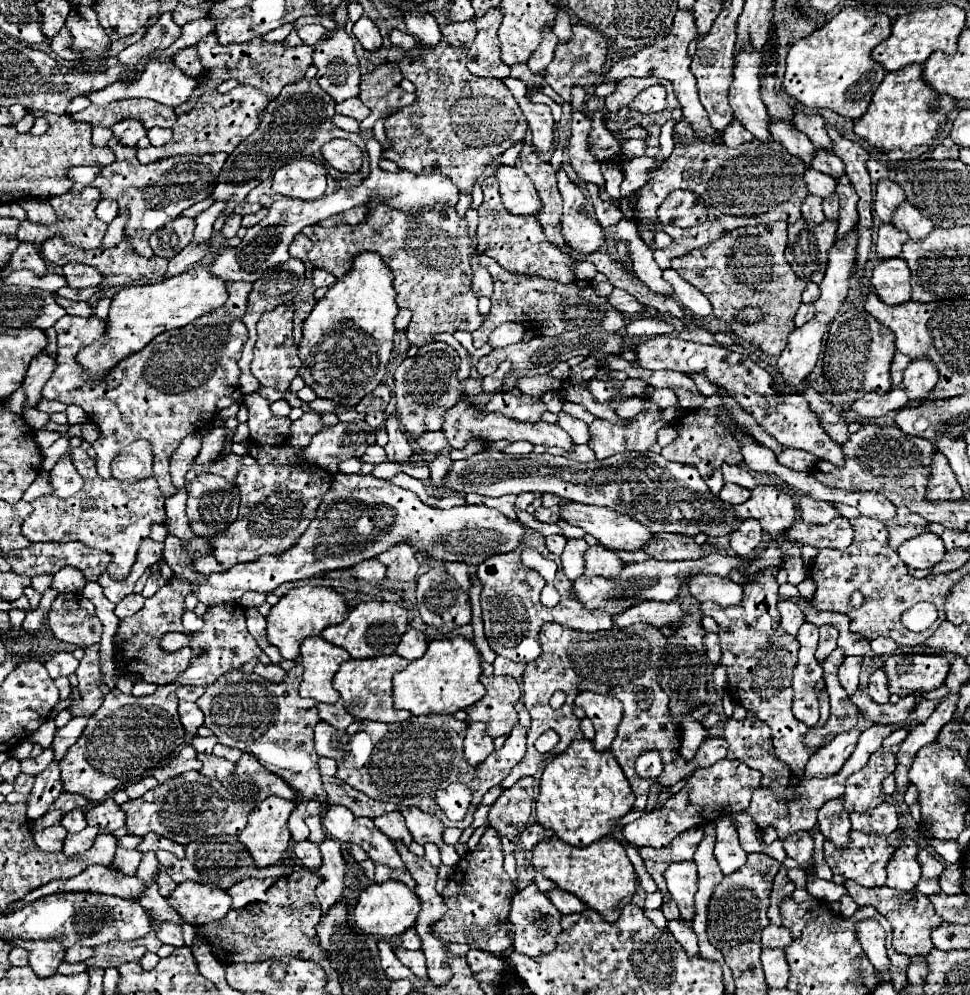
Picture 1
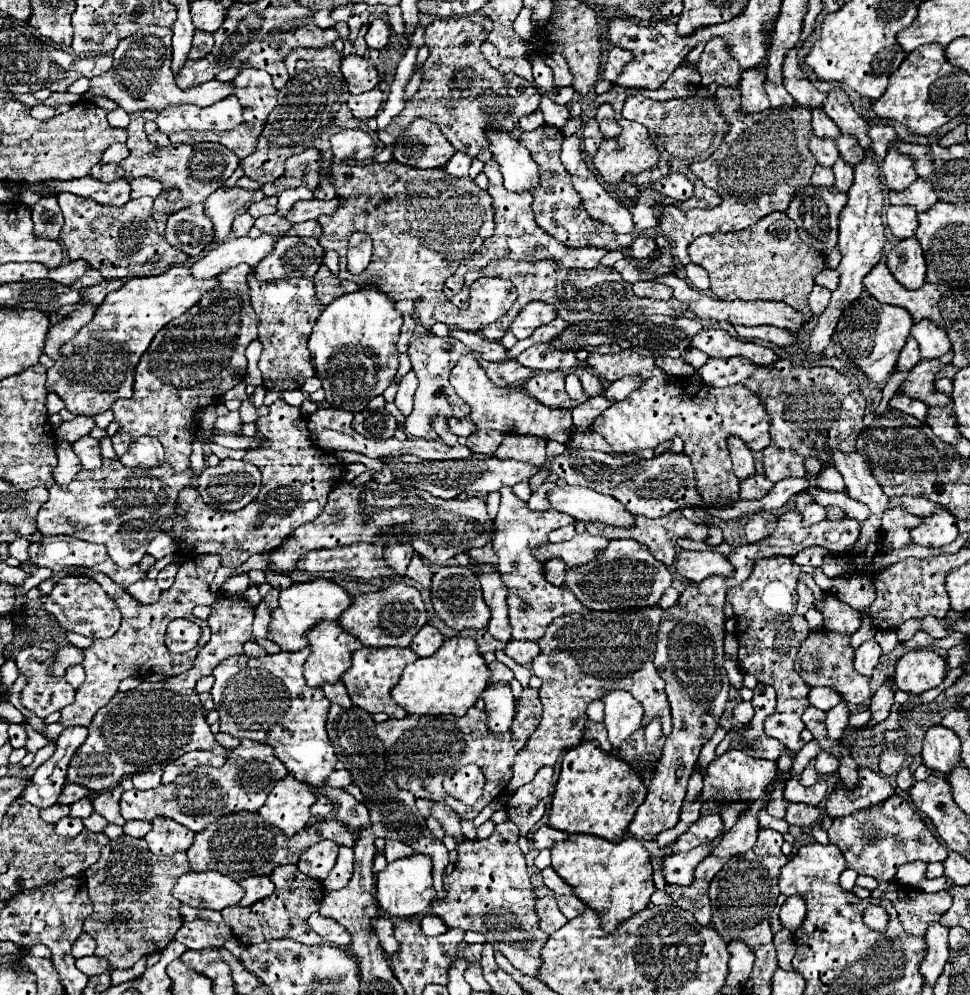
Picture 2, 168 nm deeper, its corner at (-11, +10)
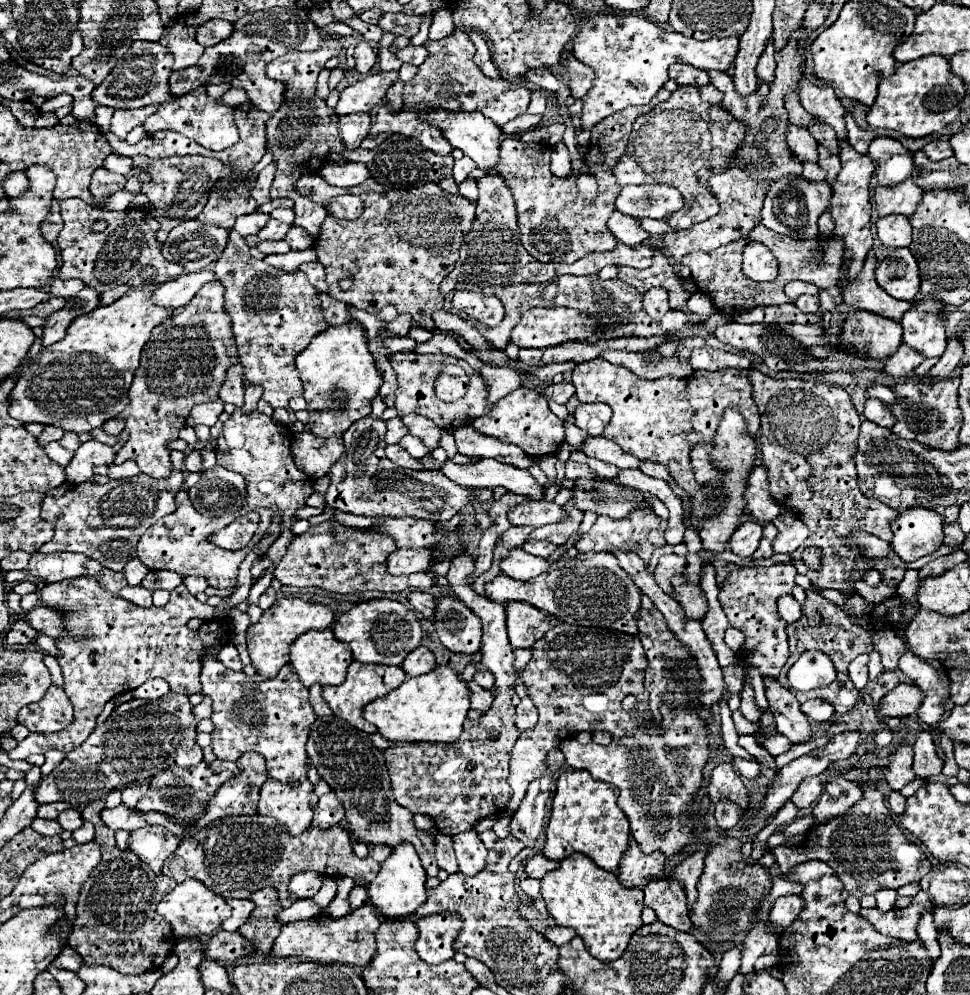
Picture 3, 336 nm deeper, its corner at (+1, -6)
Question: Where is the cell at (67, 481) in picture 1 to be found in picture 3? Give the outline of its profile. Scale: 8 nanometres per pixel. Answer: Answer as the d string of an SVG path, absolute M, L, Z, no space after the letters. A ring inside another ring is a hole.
M88 440L84 444L80 444L80 448L74 452L74 458L70 460L68 466L64 466L66 472L66 480L70 484L80 484L86 482L94 472L96 466L102 464L112 464L114 462L114 452L110 446L100 444L96 440Z

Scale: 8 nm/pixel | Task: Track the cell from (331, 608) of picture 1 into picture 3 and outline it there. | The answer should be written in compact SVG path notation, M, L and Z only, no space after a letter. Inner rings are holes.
M282 598L276 600L266 612L262 612L260 620L252 626L248 626L248 652L252 666L262 676L276 676L284 664L288 664L290 644L302 636L308 630L324 630L330 628L334 622L334 614L328 606L316 604L316 602L304 602L300 598Z

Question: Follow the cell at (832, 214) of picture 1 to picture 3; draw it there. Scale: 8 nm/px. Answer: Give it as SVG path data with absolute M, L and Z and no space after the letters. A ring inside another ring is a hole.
M820 146L820 160L818 160L820 168L826 172L826 182L828 184L834 184L838 172L840 172L840 158L830 154L826 148Z

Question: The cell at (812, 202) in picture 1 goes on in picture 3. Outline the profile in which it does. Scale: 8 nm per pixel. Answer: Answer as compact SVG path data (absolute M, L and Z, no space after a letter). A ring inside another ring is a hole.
M804 164L804 172L802 172L804 180L812 180L812 182L822 182L824 180L824 172L818 164Z

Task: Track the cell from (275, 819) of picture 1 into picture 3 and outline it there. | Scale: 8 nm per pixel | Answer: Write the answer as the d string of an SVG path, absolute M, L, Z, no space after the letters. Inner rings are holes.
M268 780L260 790L260 816L272 816L280 826L292 836L300 836L312 822L318 796L312 784L302 780L300 784L282 784L278 780Z

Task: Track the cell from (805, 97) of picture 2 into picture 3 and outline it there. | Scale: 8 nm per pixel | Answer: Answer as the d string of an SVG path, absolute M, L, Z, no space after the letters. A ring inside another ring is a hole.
M770 38L768 44L766 44L764 54L762 54L760 60L758 60L756 74L758 74L760 80L764 80L764 82L770 86L772 80L774 80L774 70L776 70L776 62L774 62L774 46L772 46L772 38Z

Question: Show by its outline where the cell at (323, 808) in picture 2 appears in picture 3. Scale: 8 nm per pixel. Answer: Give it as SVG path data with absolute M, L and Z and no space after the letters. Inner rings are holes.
M334 794L322 796L320 802L318 802L318 806L316 806L316 810L314 810L312 826L326 830L326 828L336 826L342 820L344 820L344 808L342 808L340 800Z

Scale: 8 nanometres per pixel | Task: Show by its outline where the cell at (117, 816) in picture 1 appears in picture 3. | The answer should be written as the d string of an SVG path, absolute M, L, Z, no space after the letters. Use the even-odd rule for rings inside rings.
M96 800L82 810L82 820L92 822L96 828L94 840L100 844L102 860L80 890L78 914L68 938L68 946L72 946L84 958L84 964L104 964L120 974L158 970L174 952L178 938L174 936L168 920L156 912L156 906L176 886L176 880L164 874L154 874L132 852L120 852L114 842L114 832L100 820L102 808L104 800Z

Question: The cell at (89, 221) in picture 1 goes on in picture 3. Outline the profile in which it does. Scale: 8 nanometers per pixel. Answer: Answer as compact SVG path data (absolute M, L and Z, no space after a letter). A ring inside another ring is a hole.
M98 168L98 170L92 174L90 192L92 192L94 200L96 200L98 204L102 204L104 198L106 198L108 194L114 194L114 192L122 190L124 184L126 184L124 176L120 176L120 174L112 174L112 172L104 170L104 168Z

